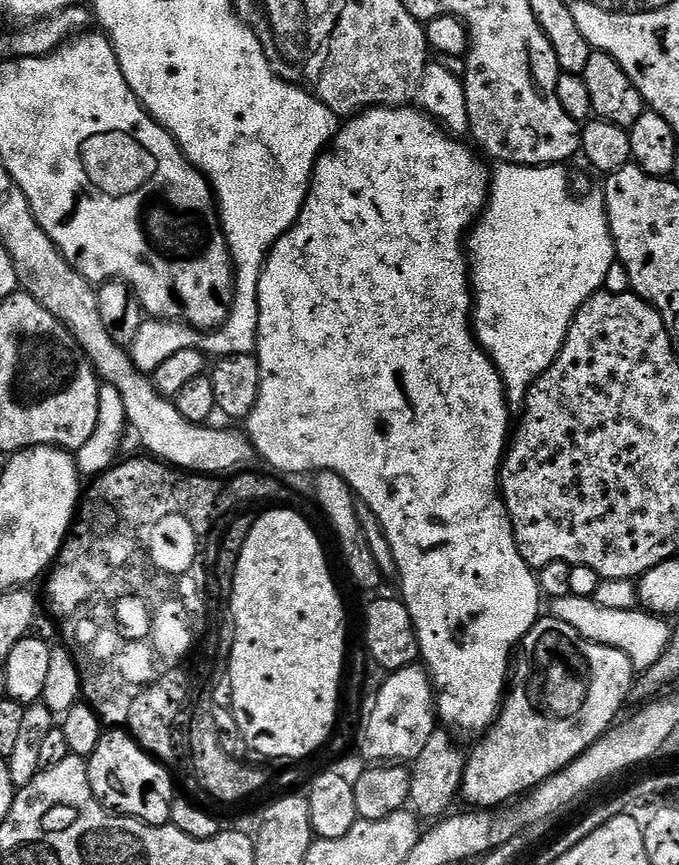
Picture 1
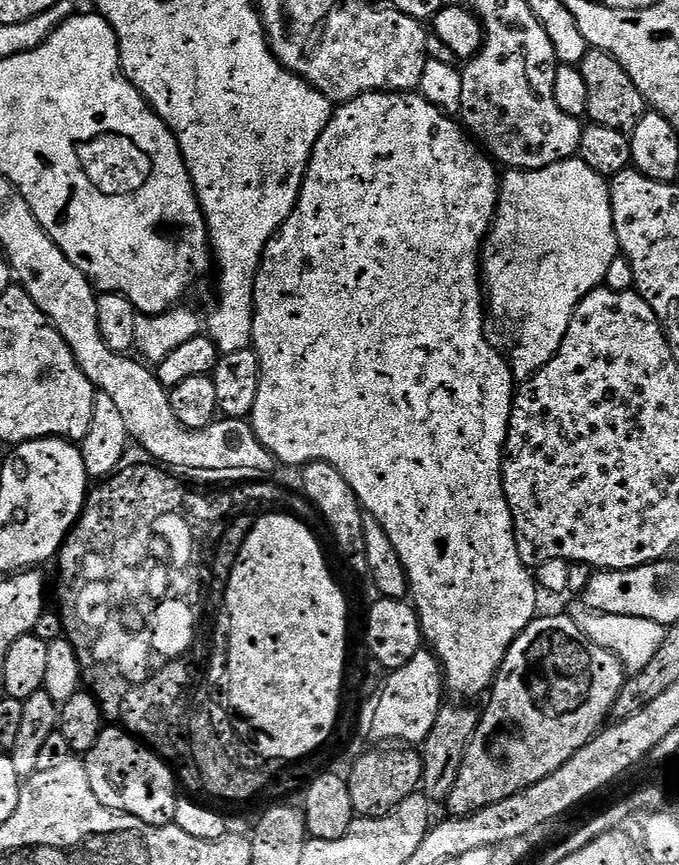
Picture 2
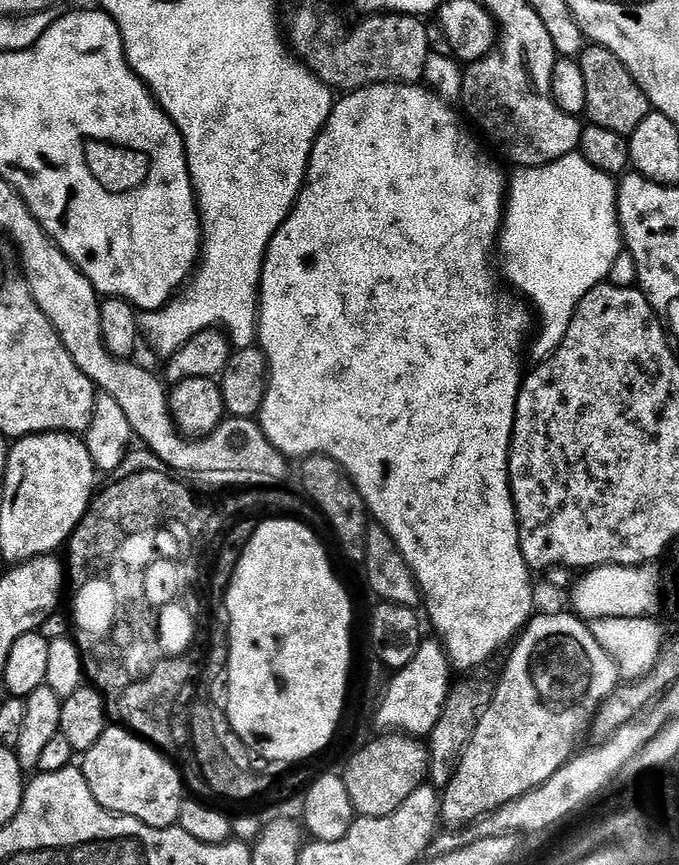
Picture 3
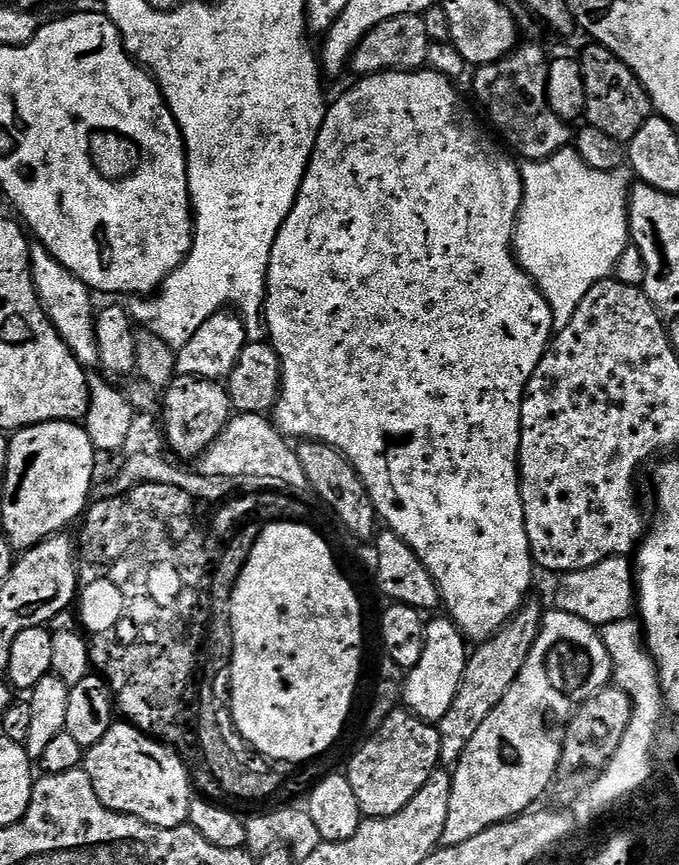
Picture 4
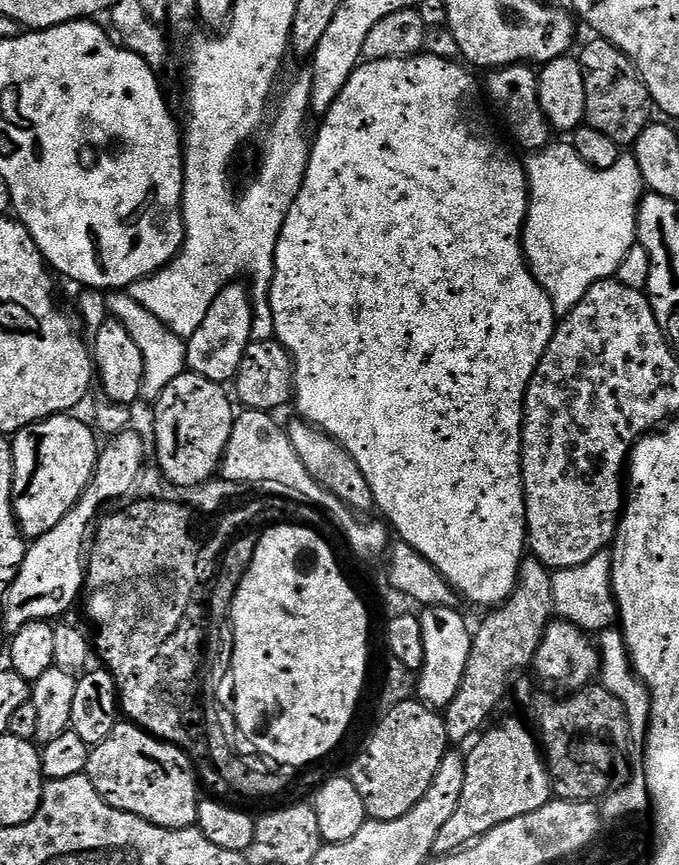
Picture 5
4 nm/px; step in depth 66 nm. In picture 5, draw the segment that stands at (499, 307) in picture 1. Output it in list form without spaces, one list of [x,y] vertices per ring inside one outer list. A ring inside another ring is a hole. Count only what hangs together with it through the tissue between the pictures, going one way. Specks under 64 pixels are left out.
[[[553,142],[548,147],[540,149],[539,152],[529,155],[527,159],[528,220],[524,224],[524,239],[522,241],[524,254],[528,262],[528,267],[536,275],[536,281],[544,287],[546,294],[552,299],[552,305],[554,306],[557,317],[563,318],[568,312],[574,310],[574,306],[578,306],[578,302],[582,302],[582,298],[586,298],[590,286],[594,286],[600,280],[610,280],[615,277],[622,258],[626,258],[626,250],[630,250],[630,246],[637,243],[636,211],[639,210],[641,199],[646,192],[644,179],[638,170],[638,162],[636,161],[635,155],[621,155],[620,160],[614,162],[614,166],[610,166],[610,170],[594,170],[590,166],[586,166],[586,162],[582,162],[582,158],[578,158],[578,154],[572,148],[571,143],[568,142],[564,142],[564,144]]]

